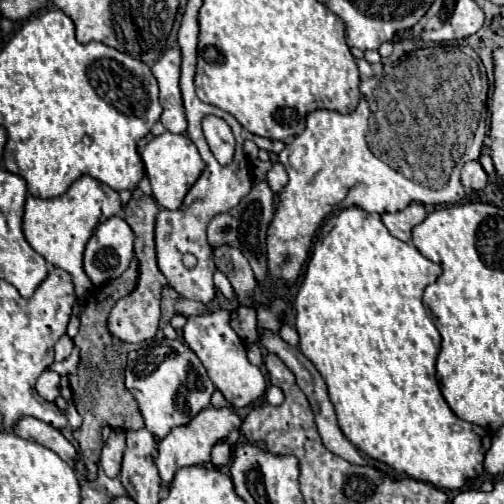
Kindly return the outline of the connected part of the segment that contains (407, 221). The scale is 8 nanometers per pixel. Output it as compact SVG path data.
M410 204L404 210L398 210L394 214L382 214L382 222L390 230L392 236L398 240L410 242L412 240L412 228L418 226L428 216L428 210L422 204Z

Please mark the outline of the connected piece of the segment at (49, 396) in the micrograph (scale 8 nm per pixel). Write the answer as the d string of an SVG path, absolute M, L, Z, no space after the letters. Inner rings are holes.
M46 370L36 382L36 390L44 400L56 400L60 396L60 374Z

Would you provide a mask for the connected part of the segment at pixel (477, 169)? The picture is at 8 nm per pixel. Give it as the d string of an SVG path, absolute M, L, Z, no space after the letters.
M478 160L464 164L464 168L462 168L462 186L464 188L482 190L486 186L486 182L488 182L488 176Z

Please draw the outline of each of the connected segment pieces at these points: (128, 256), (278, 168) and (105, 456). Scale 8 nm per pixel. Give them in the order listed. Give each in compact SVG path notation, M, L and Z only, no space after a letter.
M122 216L104 220L96 232L98 242L88 242L84 252L84 270L94 286L104 286L130 266L134 258L134 230Z
M276 160L274 162L274 166L270 168L270 172L268 172L268 184L272 186L272 190L274 190L274 194L288 182L288 174L286 174L286 170L284 170L284 166Z
M116 428L108 436L108 440L102 448L102 456L100 456L100 464L106 472L106 476L114 478L114 476L120 474L120 464L122 464L124 450L126 450L126 432L122 428Z

